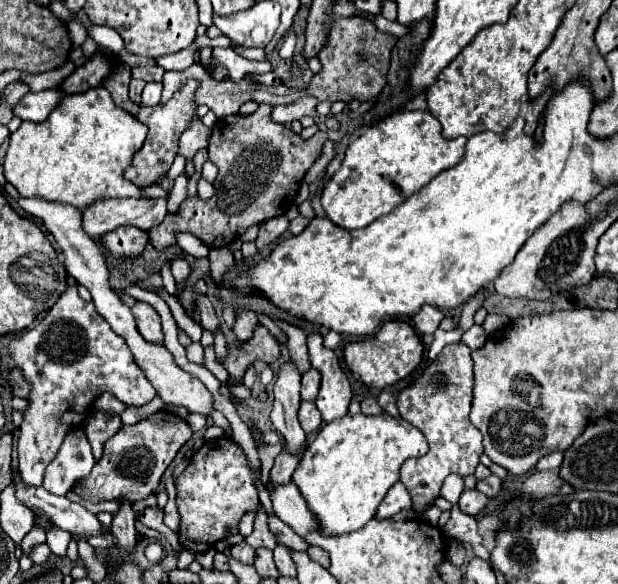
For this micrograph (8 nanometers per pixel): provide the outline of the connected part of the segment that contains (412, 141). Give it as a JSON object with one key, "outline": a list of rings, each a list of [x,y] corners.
{"outline":[[[429,111],[393,113],[347,147],[339,171],[323,189],[323,209],[339,227],[363,229],[405,203],[441,171],[457,165],[465,155],[465,145],[467,137],[445,139],[441,125]]]}

